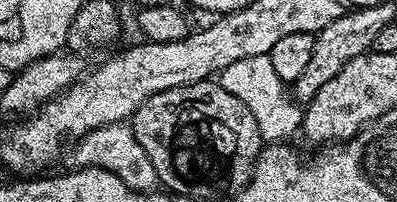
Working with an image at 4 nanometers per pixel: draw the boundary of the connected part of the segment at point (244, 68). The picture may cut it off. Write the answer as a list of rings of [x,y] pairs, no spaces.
[[[267,53],[253,55],[239,59],[231,66],[222,69],[218,74],[217,82],[254,115],[259,126],[262,140],[267,143],[281,143],[289,139],[294,132],[297,133],[302,126],[304,110],[295,102],[285,90],[284,82],[281,82],[275,73],[271,59]]]

